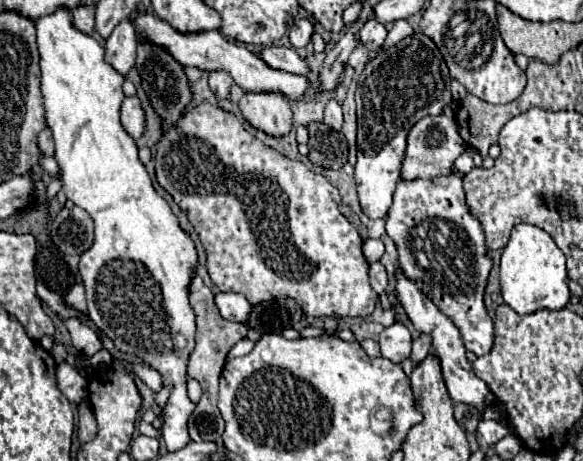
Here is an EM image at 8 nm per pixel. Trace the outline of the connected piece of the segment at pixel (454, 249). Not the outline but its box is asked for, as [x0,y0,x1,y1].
[387,171,493,355]

